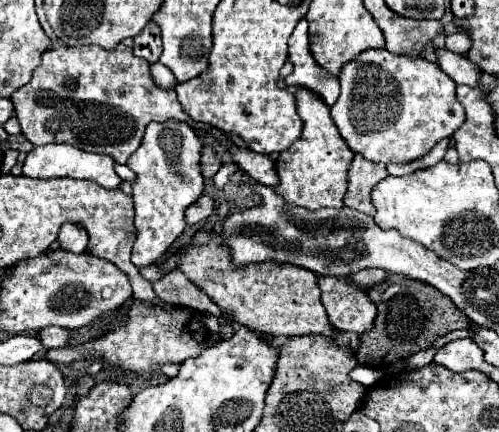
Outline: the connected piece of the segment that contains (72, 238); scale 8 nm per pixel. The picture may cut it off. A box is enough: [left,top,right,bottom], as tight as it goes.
[57,222,87,254]

